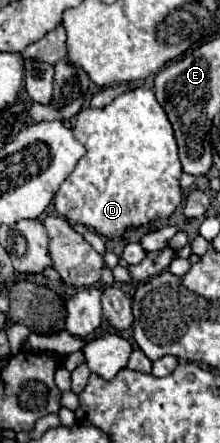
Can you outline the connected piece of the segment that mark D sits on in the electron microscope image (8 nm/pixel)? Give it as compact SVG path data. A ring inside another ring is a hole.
M134 88L104 108L80 110L74 136L88 152L54 198L56 214L70 224L82 224L110 240L122 240L130 228L170 218L182 206L182 166L174 130L152 90Z

